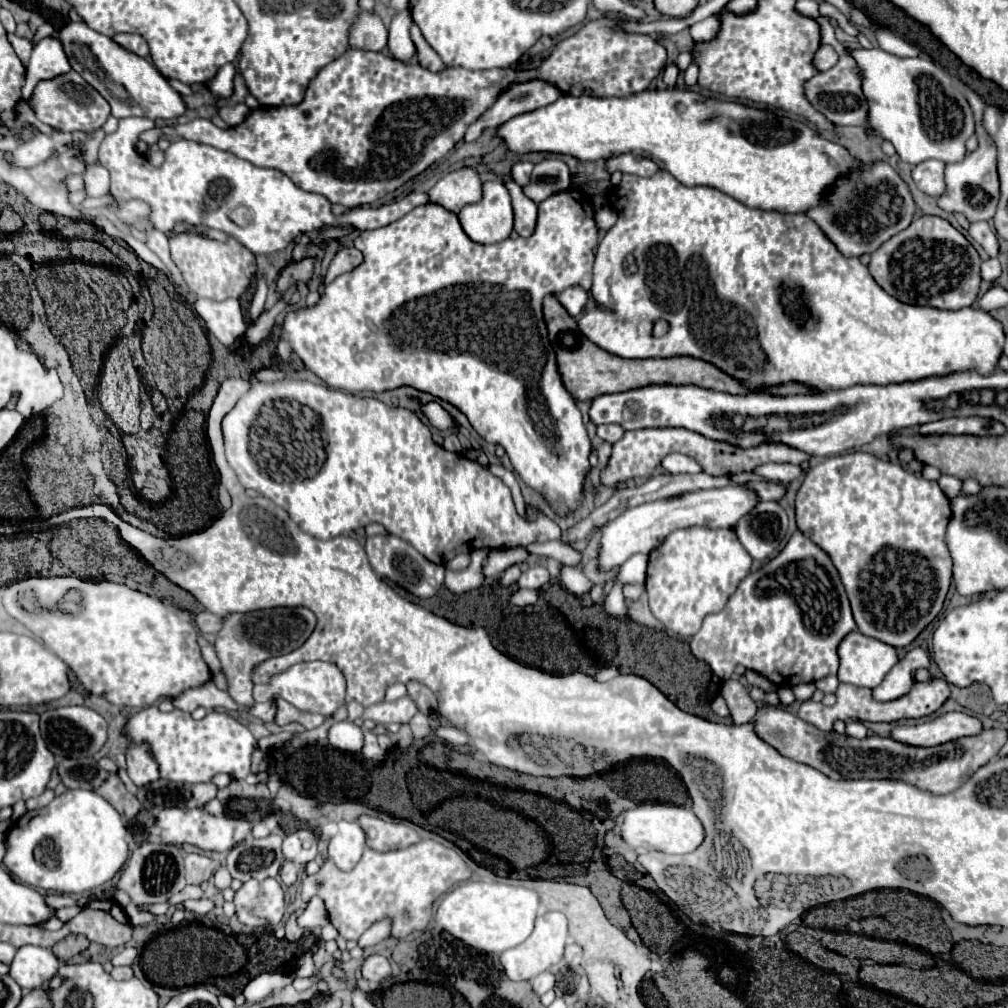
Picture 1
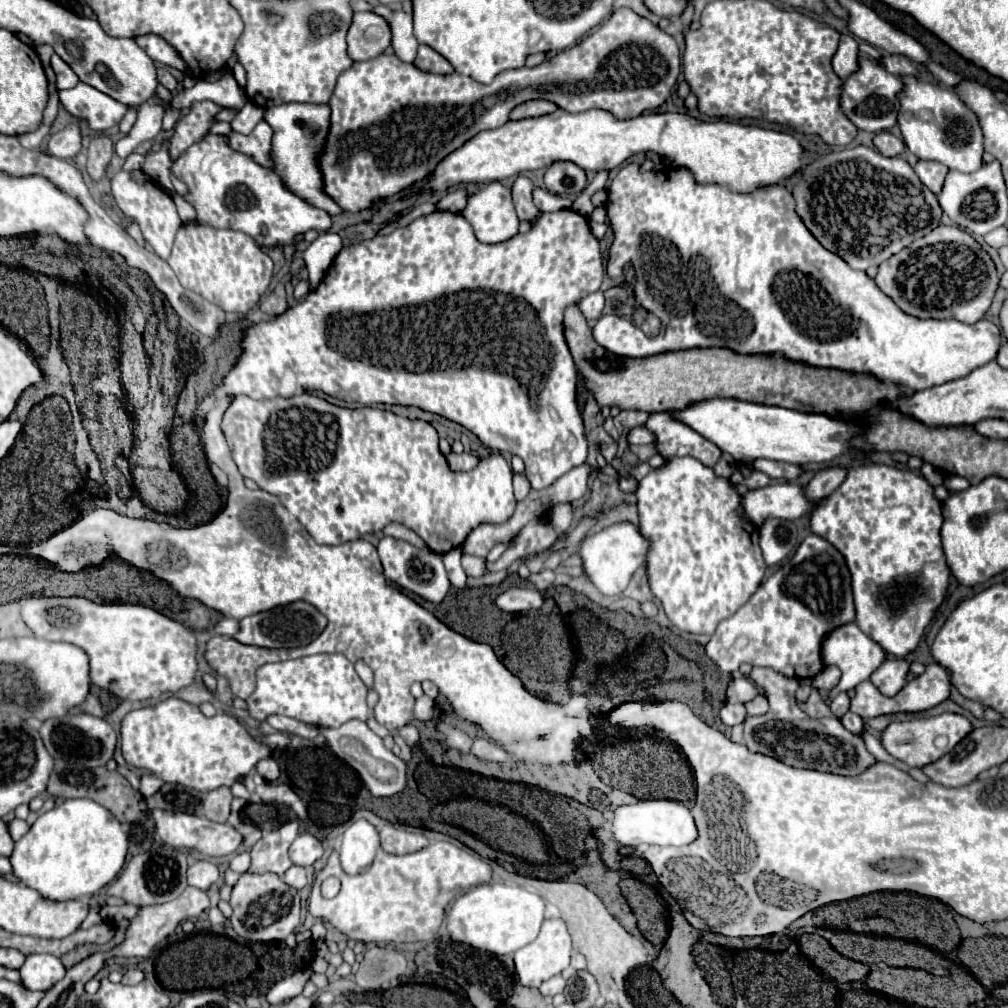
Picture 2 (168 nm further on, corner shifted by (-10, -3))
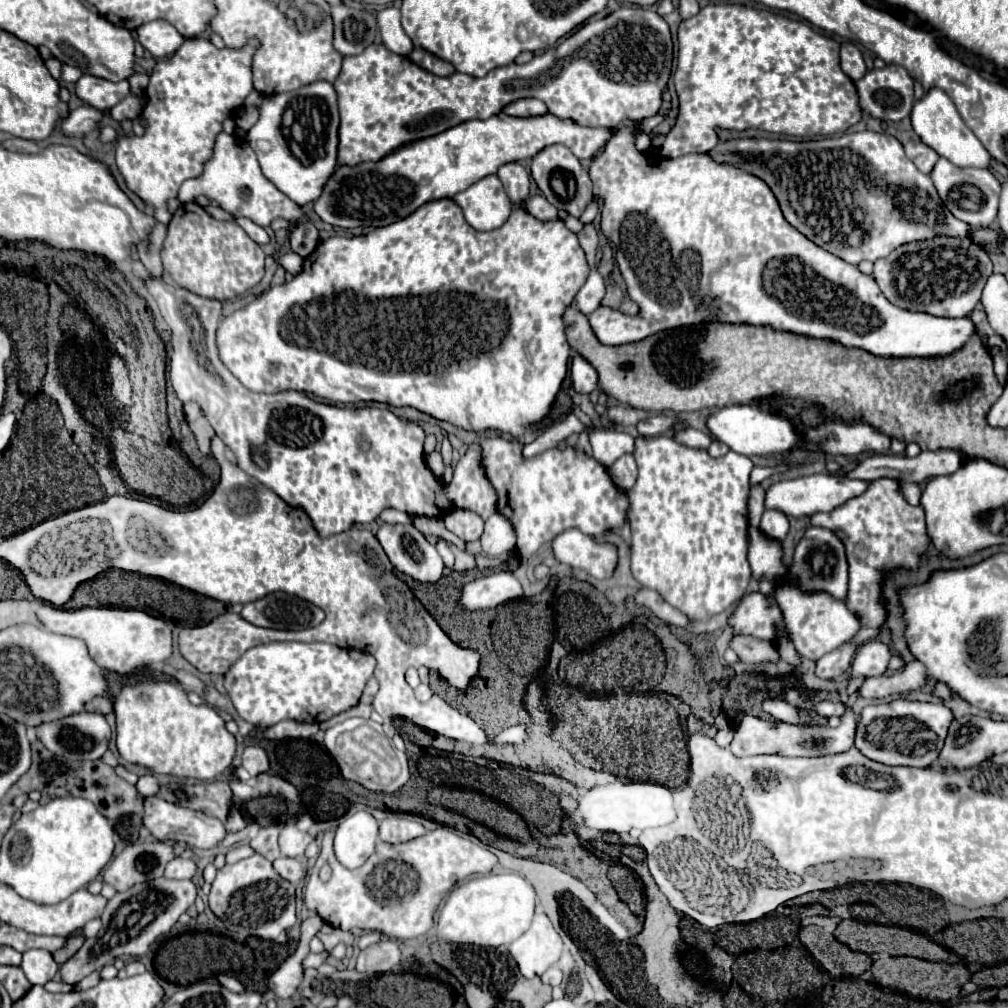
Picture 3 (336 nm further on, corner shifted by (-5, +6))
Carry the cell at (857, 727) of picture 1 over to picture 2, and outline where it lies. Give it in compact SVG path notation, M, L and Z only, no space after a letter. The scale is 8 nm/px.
M847 712L847 714L841 718L841 724L843 724L849 732L853 732L853 734L863 734L863 732L865 732L863 720L861 720L857 714L853 714L853 712Z

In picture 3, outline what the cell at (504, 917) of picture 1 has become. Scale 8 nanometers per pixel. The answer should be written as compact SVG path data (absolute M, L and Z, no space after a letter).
M516 873L484 875L456 887L438 917L438 935L446 943L468 943L480 947L510 945L528 931L534 917L534 887Z

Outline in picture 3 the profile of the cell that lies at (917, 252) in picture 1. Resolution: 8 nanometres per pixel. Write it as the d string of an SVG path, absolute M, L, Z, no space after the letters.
M934 237L928 241L906 243L874 263L874 279L892 305L936 317L966 317L980 301L990 275L992 261L972 239Z

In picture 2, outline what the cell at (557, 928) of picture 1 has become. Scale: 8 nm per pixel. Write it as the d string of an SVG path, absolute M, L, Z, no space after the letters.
M559 918L545 920L539 936L515 952L515 968L523 986L539 988L551 976L561 974L571 960L571 936Z

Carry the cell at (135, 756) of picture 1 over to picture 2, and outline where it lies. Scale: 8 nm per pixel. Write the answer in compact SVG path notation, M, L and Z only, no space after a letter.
M143 774L141 776L141 788L139 790L145 798L153 796L161 786L163 786L163 780L159 776L155 776L155 774Z

